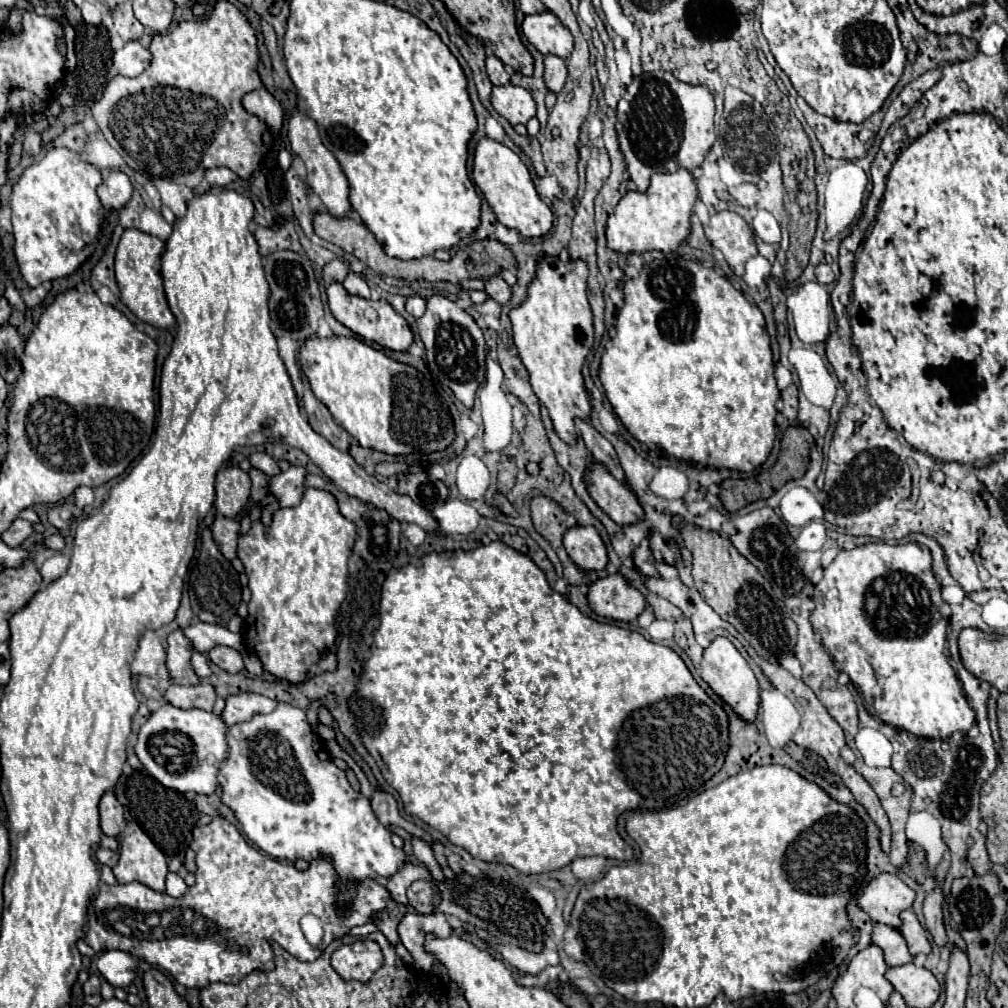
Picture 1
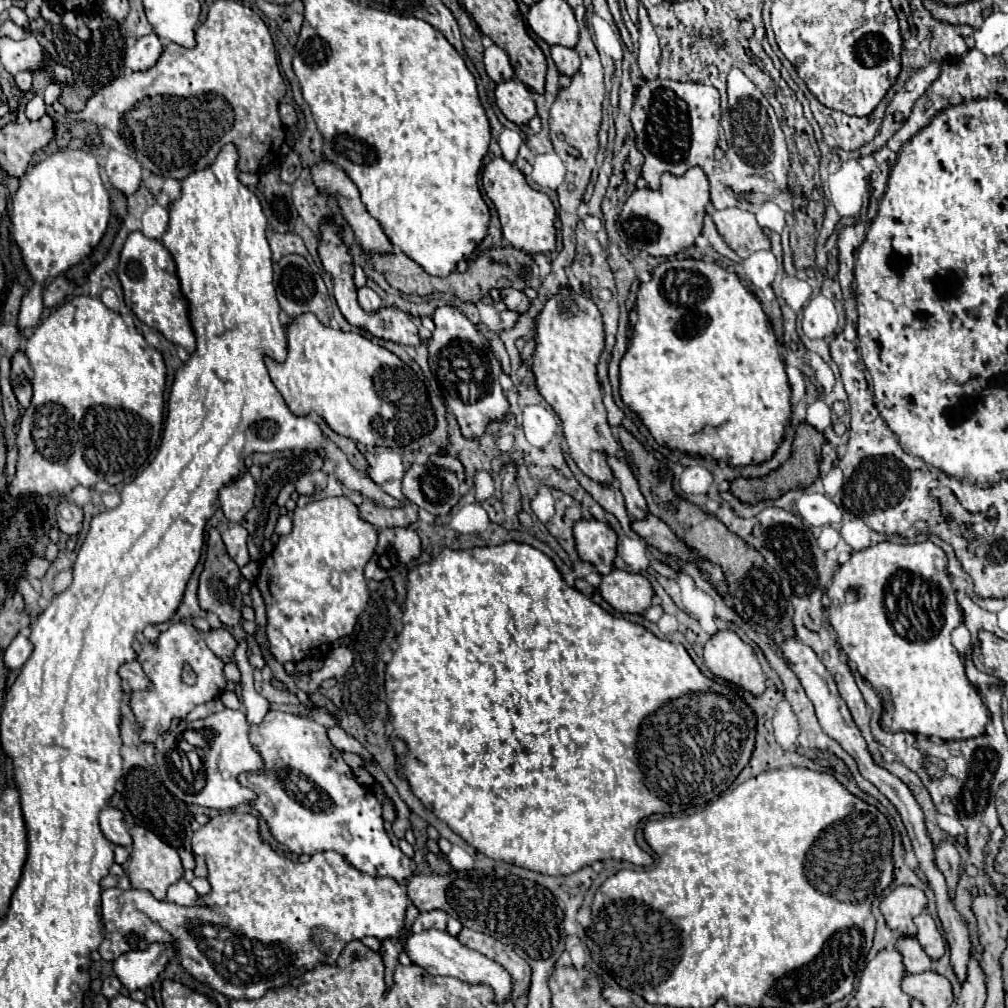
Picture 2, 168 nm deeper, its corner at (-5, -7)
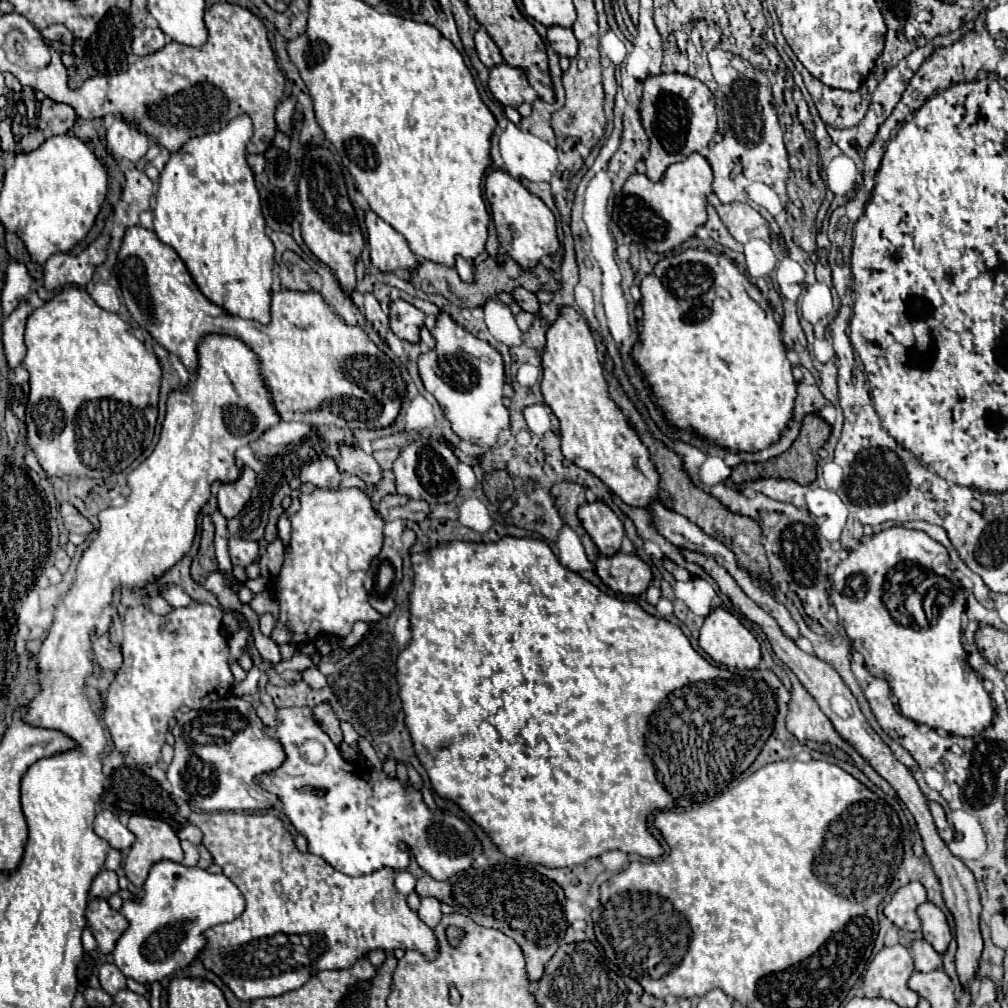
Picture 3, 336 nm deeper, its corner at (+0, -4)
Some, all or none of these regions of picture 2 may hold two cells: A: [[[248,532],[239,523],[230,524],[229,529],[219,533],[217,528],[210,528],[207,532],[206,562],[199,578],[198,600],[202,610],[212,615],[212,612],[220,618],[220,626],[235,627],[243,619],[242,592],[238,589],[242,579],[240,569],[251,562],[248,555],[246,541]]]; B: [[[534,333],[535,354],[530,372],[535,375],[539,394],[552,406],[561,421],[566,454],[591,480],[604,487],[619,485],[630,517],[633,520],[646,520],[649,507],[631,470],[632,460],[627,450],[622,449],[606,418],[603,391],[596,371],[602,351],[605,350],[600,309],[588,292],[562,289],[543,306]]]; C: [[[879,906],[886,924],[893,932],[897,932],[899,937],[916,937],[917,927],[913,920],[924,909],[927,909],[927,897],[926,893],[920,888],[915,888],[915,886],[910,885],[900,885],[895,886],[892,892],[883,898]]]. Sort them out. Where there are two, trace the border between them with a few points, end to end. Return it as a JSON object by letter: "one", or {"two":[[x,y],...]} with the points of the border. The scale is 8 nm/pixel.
{"A":{"two":[[221,533],[220,537],[227,554],[239,569]]},"B":{"two":[[629,466],[622,459],[614,456],[610,456],[606,460],[616,483]]},"C":"one"}

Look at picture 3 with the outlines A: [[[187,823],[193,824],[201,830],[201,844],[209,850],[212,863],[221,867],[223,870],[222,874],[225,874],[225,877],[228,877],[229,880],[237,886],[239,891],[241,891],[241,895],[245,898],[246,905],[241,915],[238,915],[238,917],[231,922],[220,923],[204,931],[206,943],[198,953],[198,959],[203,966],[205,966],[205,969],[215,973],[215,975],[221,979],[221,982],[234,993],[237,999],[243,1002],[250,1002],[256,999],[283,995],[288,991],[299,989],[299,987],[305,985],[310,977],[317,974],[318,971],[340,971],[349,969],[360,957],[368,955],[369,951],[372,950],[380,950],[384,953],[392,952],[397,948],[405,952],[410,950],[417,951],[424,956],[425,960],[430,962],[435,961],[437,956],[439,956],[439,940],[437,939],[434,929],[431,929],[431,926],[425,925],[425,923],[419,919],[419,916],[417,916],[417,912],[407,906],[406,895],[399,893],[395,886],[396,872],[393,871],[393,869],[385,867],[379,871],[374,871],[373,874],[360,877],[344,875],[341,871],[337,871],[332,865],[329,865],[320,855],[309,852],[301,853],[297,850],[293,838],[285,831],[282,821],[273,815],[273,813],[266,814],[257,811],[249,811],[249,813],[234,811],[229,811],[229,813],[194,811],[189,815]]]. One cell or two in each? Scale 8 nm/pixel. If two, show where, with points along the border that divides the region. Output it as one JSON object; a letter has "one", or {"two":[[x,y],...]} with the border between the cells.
{"A":"one"}

